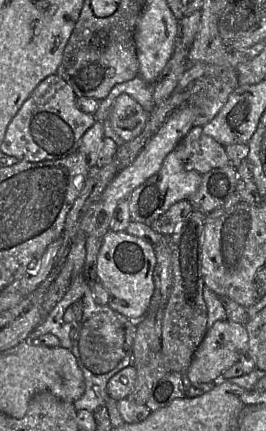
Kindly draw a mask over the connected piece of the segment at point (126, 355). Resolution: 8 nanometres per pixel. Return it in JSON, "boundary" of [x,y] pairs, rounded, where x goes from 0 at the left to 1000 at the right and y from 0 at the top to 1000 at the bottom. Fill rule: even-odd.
{"boundary":[[[301,636],[271,652],[271,657],[263,659],[256,673],[248,675],[244,684],[237,687],[237,691],[207,708],[207,712],[195,717],[195,722],[177,731],[177,735],[109,775],[109,780],[105,780],[98,791],[117,791],[120,787],[132,787],[132,784],[139,784],[139,782],[147,782],[154,777],[199,775],[199,777],[207,777],[207,780],[214,780],[222,784],[229,805],[237,805],[244,810],[256,810],[256,812],[271,805],[274,824],[282,826],[286,838],[289,838],[289,842],[297,847],[297,854],[305,856],[305,861],[312,865],[316,884],[320,884],[320,907],[316,907],[312,916],[293,928],[286,928],[278,933],[278,942],[289,949],[289,954],[297,954],[297,951],[327,951],[327,954],[338,954],[338,956],[353,956],[372,944],[391,942],[398,928],[410,923],[410,914],[402,910],[402,893],[406,893],[410,882],[432,868],[451,863],[455,858],[462,858],[462,856],[470,856],[477,852],[489,852],[489,849],[504,849],[500,847],[500,800],[504,800],[504,791],[508,791],[508,782],[511,782],[511,770],[515,770],[515,752],[511,752],[511,747],[500,747],[496,742],[481,740],[466,731],[429,722],[421,715],[410,712],[410,708],[383,710],[383,708],[368,708],[357,701],[357,689],[353,689],[353,684],[350,684],[350,680],[342,675],[335,654],[327,652],[327,647],[316,643],[312,636]],[[274,705],[301,705],[308,710],[312,731],[308,731],[305,749],[289,749],[286,782],[274,784],[274,805],[271,805],[267,794],[259,789],[259,770],[263,770],[263,761],[267,761],[271,754],[259,752],[259,749],[244,749],[241,742],[237,742],[237,733],[241,733],[244,722],[256,715],[271,712]]]}

